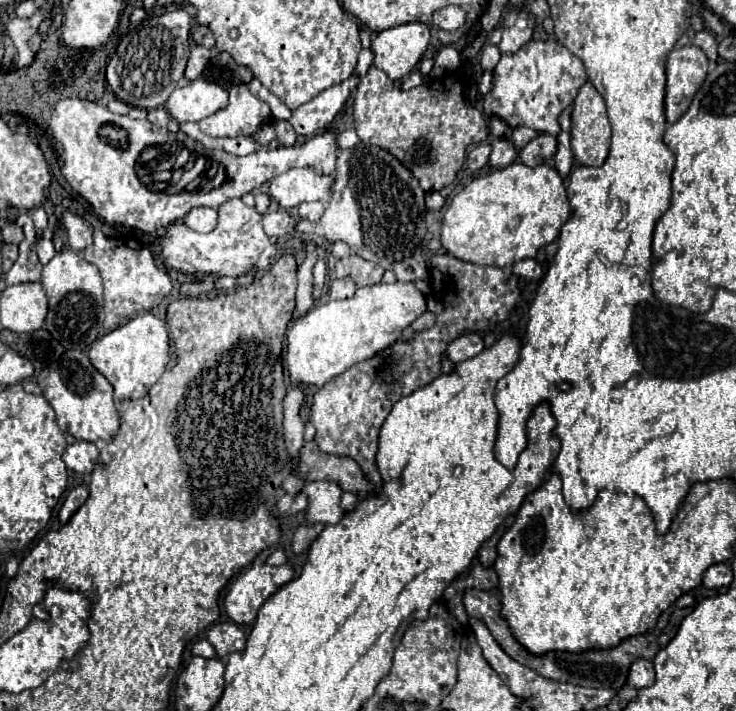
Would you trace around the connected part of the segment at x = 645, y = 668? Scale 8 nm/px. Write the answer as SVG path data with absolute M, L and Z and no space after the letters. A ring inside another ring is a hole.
M645 659L635 661L635 663L631 665L627 685L629 685L629 687L635 687L635 689L645 689L645 687L651 687L651 683L655 683L653 663L651 663L651 661L645 661Z

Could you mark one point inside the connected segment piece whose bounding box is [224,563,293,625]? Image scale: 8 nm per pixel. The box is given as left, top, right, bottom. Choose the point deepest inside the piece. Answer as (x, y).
(253, 586)

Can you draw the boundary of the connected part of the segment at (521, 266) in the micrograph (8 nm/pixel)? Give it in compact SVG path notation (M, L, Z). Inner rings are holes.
M523 259L513 265L513 273L527 281L541 281L543 279L543 267L535 259Z

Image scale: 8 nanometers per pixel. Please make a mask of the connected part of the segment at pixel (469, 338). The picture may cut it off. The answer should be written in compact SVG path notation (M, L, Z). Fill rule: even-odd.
M469 333L469 335L461 335L459 339L455 339L449 347L447 347L447 357L453 363L463 363L467 359L473 359L475 355L479 355L483 351L483 339L477 333Z

